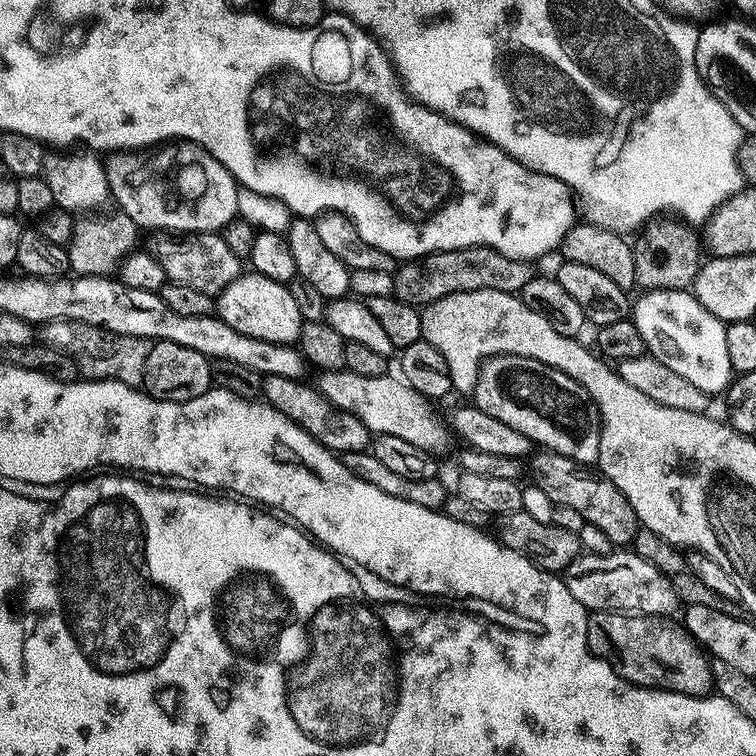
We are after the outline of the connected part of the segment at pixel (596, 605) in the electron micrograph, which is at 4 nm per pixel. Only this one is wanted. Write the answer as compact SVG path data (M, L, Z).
M613 550L609 556L581 554L564 568L562 579L566 590L570 590L570 594L592 612L627 612L668 618L678 605L672 581L632 550Z

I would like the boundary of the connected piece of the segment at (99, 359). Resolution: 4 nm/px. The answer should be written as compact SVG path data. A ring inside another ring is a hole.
M50 320L39 332L39 343L67 356L81 377L89 380L117 380L133 386L143 385L146 354L150 347L145 337L118 334L77 320Z

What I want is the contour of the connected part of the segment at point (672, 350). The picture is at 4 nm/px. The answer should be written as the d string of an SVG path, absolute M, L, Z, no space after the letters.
M670 289L640 294L631 305L630 318L638 326L638 334L642 334L647 355L662 362L662 366L670 366L674 374L682 374L686 382L698 386L698 390L702 390L709 398L716 398L719 392L720 395L727 393L734 373L730 366L730 353L726 350L726 325L723 320L714 318L706 306L698 303L691 291Z

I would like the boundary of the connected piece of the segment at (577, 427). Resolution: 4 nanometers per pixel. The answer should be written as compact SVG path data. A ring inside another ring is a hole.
M494 356L480 368L474 393L475 407L486 410L490 418L526 434L533 445L557 452L585 466L596 464L600 441L600 415L596 403L562 370L554 370L534 358Z

